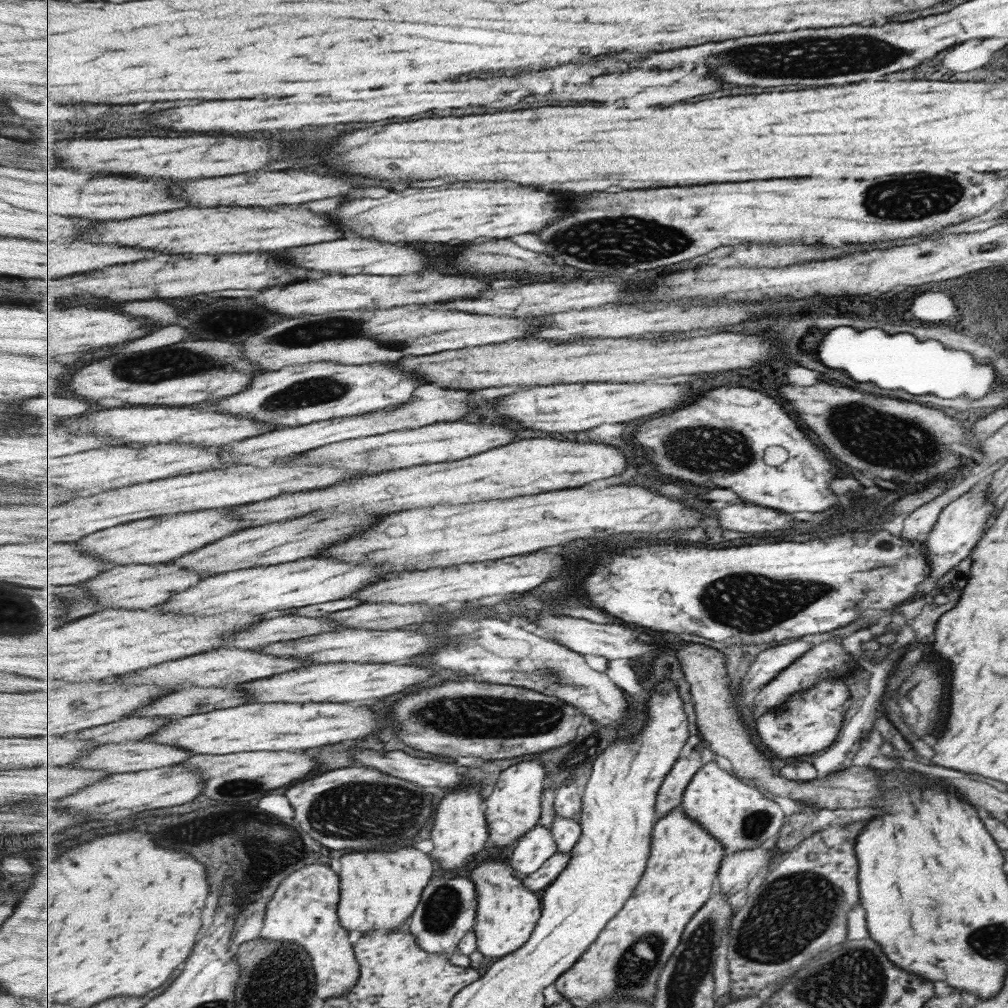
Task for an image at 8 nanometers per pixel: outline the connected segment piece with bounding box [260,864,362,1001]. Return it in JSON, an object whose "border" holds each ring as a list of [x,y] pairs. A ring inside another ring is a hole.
{"border":[[[311,864],[292,872],[274,894],[275,898],[265,907],[267,914],[260,938],[301,944],[307,950],[316,969],[317,994],[321,1000],[351,992],[362,974],[354,948],[355,937],[341,924],[338,912],[341,902],[340,875],[325,864]],[[351,936],[353,942],[349,940]]]}

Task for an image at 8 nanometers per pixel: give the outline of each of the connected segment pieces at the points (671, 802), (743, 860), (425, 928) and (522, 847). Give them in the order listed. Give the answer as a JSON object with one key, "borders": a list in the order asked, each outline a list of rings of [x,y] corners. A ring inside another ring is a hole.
{"borders":[[[[695,749],[689,756],[677,760],[673,770],[668,772],[659,789],[656,804],[656,814],[659,820],[665,819],[665,816],[681,808],[686,787],[704,766],[707,758],[706,750]]],[[[761,846],[735,854],[727,853],[720,868],[721,876],[718,875],[721,892],[725,892],[727,896],[735,896],[747,886],[754,886],[759,868],[769,866],[771,856],[771,850],[763,849]]],[[[447,872],[431,879],[422,898],[410,923],[406,925],[406,930],[417,936],[421,948],[427,950],[428,954],[447,956],[453,965],[469,968],[471,958],[462,954],[459,946],[461,939],[465,938],[476,924],[479,896],[475,881],[457,873]]],[[[537,824],[532,831],[517,840],[510,858],[517,874],[525,876],[540,870],[558,852],[556,837],[552,828]]]]}

